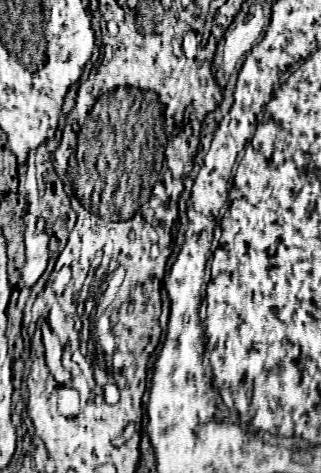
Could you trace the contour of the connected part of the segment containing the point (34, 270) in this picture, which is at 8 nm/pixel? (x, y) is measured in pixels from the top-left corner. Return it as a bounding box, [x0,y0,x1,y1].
[21,213,49,287]

